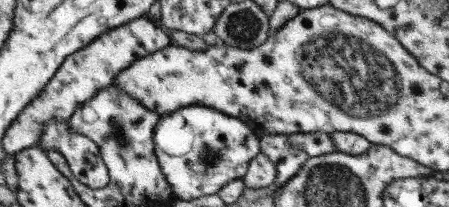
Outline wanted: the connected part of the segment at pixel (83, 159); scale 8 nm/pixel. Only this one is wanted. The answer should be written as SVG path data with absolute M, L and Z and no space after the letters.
M52 119L47 123L44 124L38 146L43 150L58 149L80 183L92 189L104 187L109 182L109 171L100 155L98 144L86 135L72 132L70 120Z

